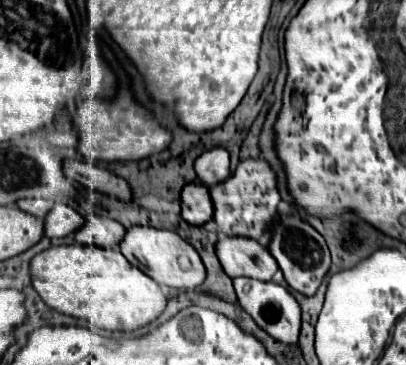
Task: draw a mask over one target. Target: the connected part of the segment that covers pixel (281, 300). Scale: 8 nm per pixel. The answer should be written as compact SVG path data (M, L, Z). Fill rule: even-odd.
M236 277L234 279L234 289L238 295L238 303L242 305L244 311L248 311L254 321L268 331L274 339L282 343L296 343L298 333L300 333L300 305L292 297L292 293L272 281L258 281L258 279L248 279L248 277ZM244 285L250 285L248 291L244 291Z

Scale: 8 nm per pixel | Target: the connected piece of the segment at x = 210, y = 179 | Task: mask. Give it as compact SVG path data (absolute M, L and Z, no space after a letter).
M212 147L210 151L204 151L196 163L196 173L200 183L206 187L212 187L230 175L230 153L224 147Z

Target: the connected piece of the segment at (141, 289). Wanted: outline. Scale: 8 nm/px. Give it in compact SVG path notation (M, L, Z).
M56 245L40 251L30 261L32 285L42 301L66 315L86 319L90 327L108 331L134 331L156 319L166 307L166 295L160 285L128 263L128 259L110 247L96 245Z

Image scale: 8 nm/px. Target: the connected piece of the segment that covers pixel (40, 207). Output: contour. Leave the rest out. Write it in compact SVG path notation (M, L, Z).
M20 199L20 201L16 201L16 207L30 213L30 215L44 217L44 213L48 213L48 209L50 209L50 201L46 201L46 199Z

